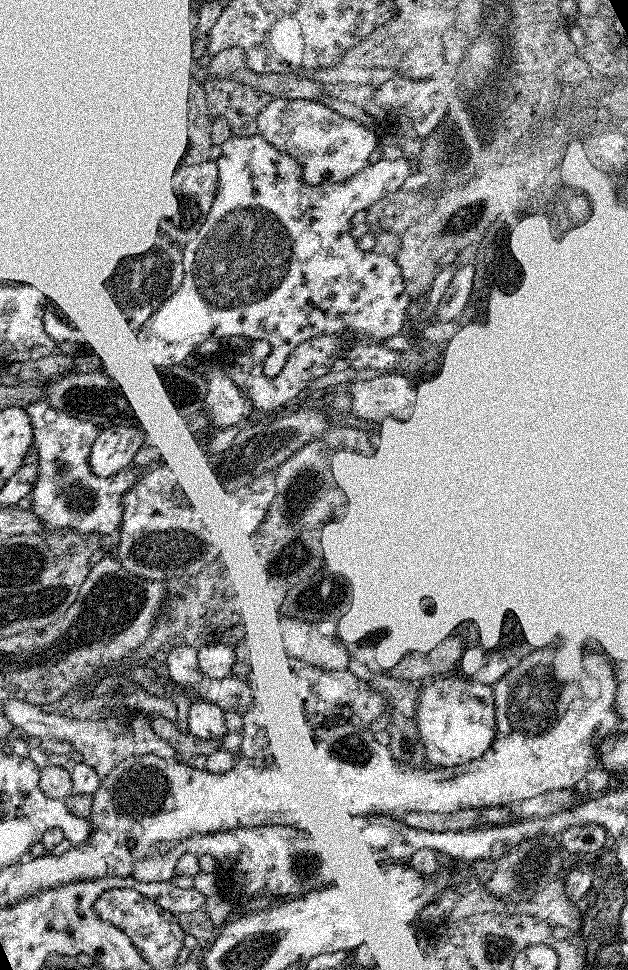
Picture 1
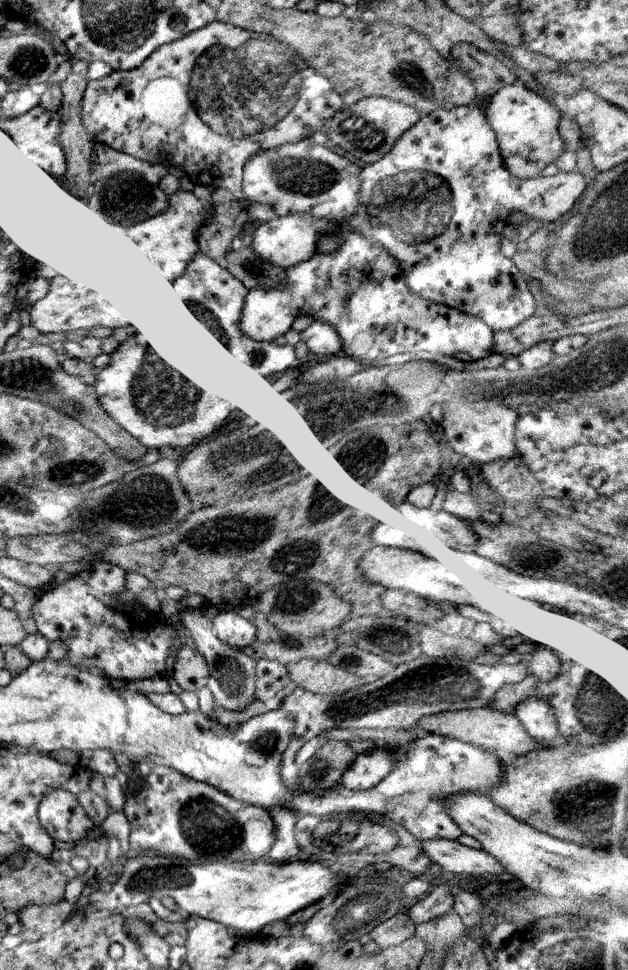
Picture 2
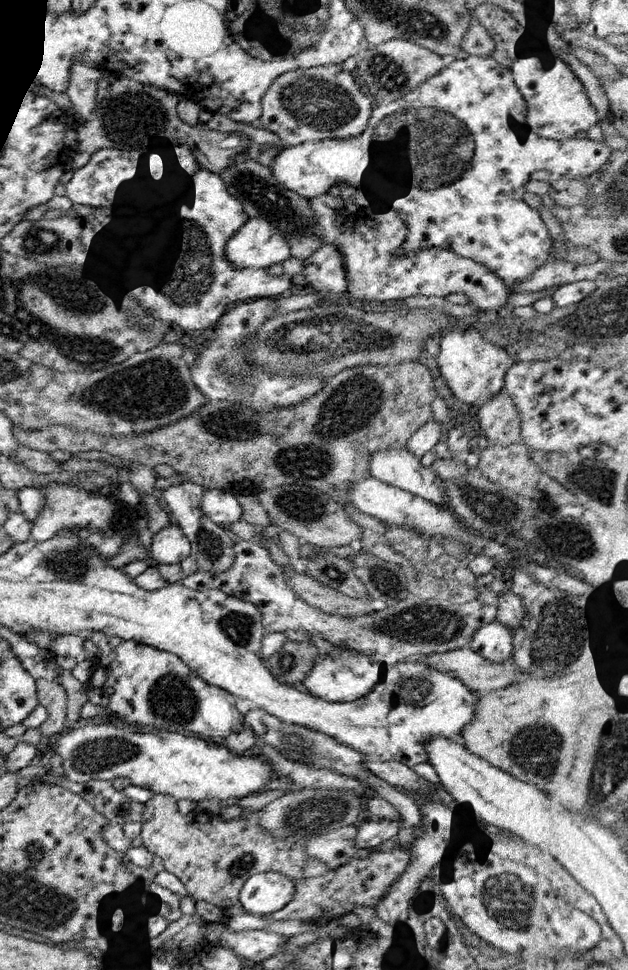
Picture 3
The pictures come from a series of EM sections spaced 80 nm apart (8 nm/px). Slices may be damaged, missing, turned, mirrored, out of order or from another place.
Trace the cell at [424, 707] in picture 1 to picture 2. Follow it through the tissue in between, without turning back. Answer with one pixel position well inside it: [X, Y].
[368, 768]

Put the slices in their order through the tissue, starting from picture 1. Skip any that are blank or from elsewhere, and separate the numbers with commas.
1, 3, 2

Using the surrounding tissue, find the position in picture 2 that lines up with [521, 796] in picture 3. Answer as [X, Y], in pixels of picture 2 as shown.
[574, 861]

